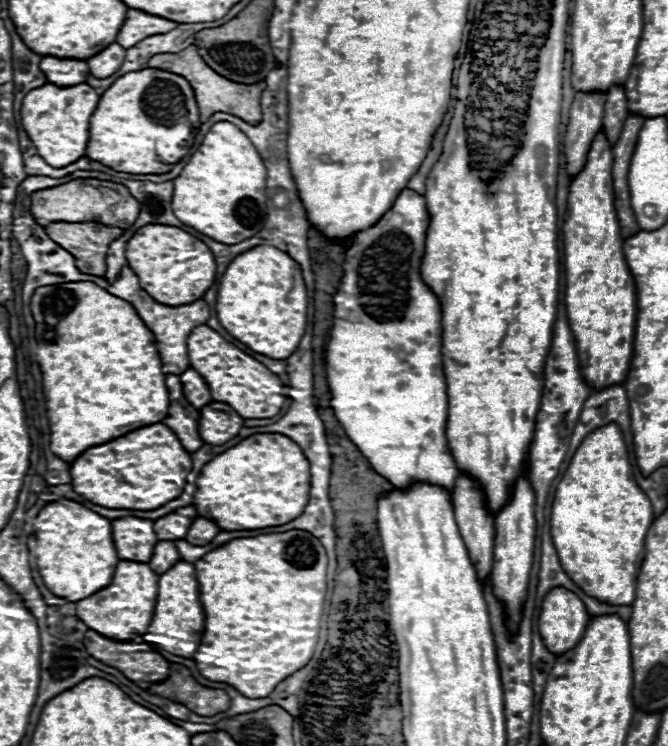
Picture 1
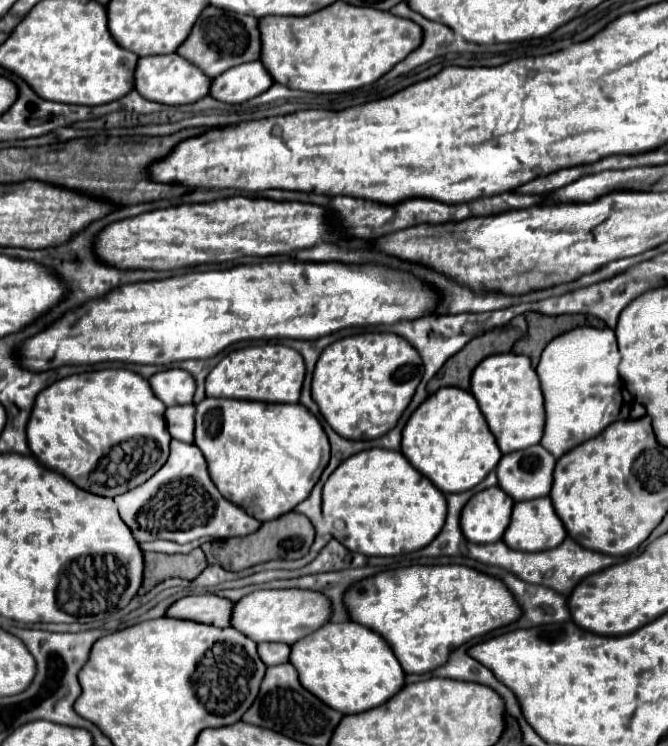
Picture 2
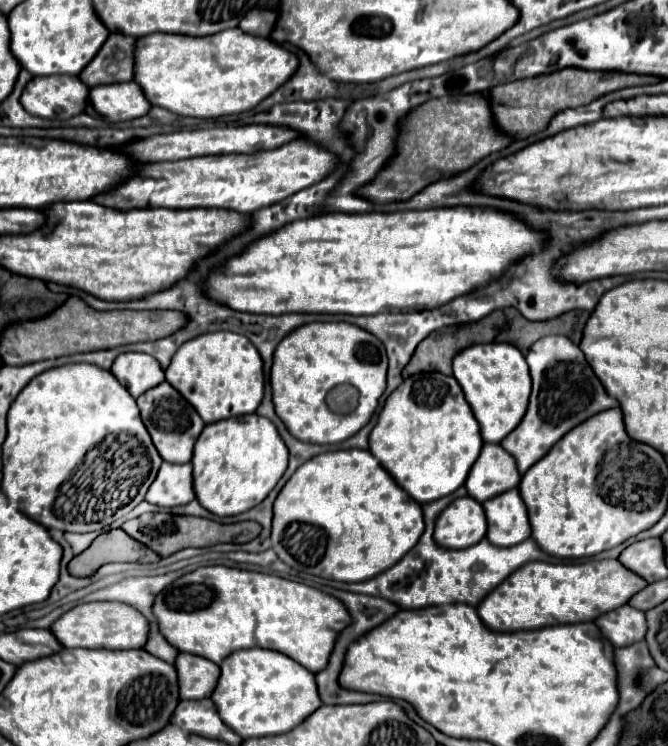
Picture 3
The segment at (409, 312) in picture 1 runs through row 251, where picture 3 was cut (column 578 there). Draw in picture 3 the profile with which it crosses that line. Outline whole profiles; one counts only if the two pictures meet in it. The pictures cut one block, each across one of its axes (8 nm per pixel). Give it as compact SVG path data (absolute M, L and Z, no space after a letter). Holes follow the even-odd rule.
M546 336L532 344L528 356L530 376L532 376L532 394L530 406L518 428L502 440L502 448L514 456L518 464L520 476L534 466L540 458L548 454L548 450L574 426L582 424L590 416L618 406L614 398L610 398L588 366L582 350L572 344L564 336Z

